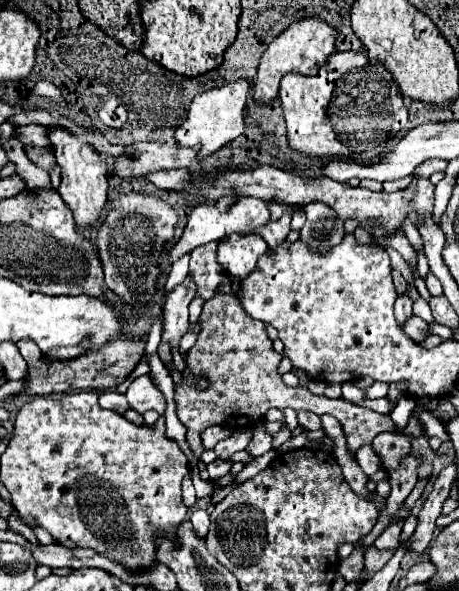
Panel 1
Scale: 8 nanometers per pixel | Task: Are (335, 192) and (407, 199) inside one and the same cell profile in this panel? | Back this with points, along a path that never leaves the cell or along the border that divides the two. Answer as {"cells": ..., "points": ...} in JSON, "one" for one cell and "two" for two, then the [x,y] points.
{"cells":"one","points":[[360,203],[392,208]]}

